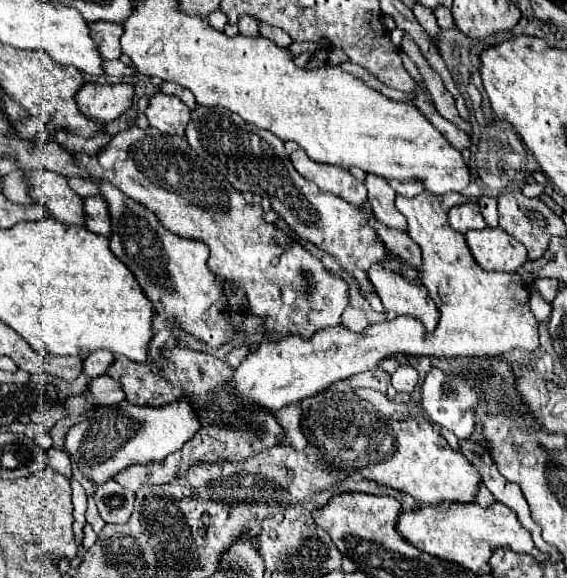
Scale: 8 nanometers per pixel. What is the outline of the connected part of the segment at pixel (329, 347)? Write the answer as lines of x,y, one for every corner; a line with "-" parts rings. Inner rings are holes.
428,190
414,198
396,198
396,208
406,216
408,236
422,250
420,278
430,290
432,300
440,308
442,316
432,334
424,332
422,324
414,324
410,316
398,316
382,324
368,326
362,332
350,332
342,326
324,328
312,334
312,338
284,336
276,342
262,342
252,350
244,362
234,370
232,380
224,384
230,394
234,394
240,406
232,404
224,409
231,414
242,410
266,410
274,412
282,406
296,404
306,396
316,396
326,386
350,378
358,372
378,368
380,360
392,354
412,354
412,356
436,356
436,358
458,358
458,356
498,356
512,352
516,348
536,350
538,340
538,320
530,312
530,290
528,284
518,274
502,274
482,270
464,234
456,232
448,224
448,210
462,202
478,202
471,196
464,198
458,192
448,192
436,196
-
468,292
468,300
458,294

